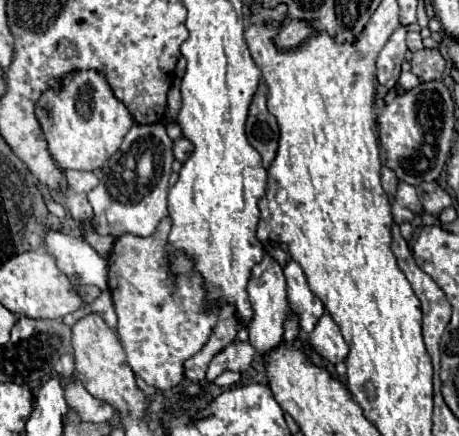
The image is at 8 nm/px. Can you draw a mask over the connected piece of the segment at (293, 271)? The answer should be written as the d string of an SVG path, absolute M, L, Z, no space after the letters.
M288 259L288 263L284 265L284 277L286 277L286 283L288 283L290 309L300 315L302 331L310 333L314 329L316 321L320 319L320 315L324 313L324 305L310 291L306 275L304 275L304 271L300 269L300 265L294 259Z

